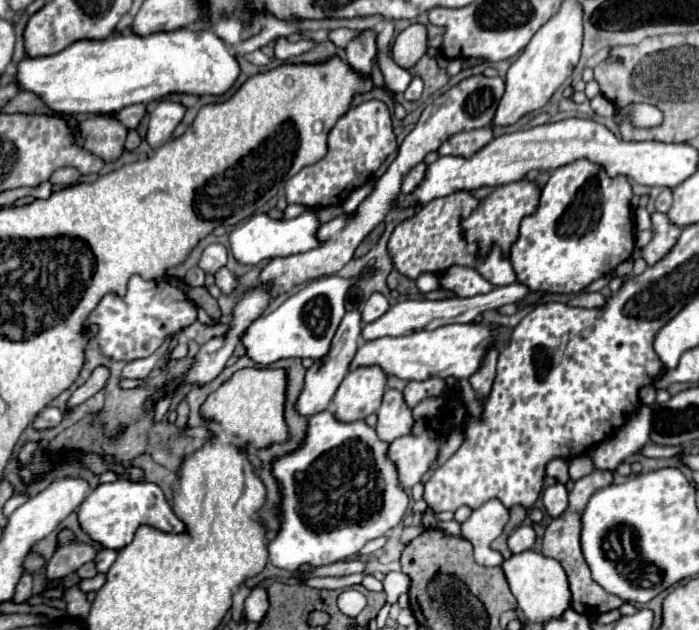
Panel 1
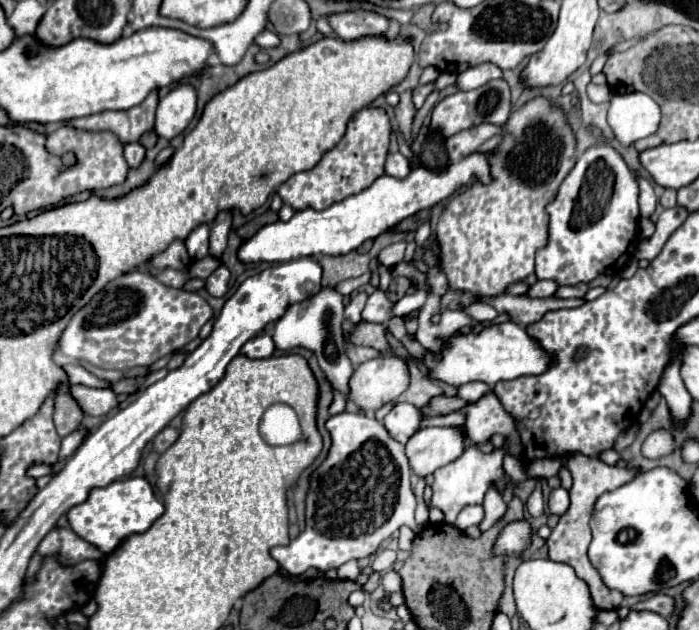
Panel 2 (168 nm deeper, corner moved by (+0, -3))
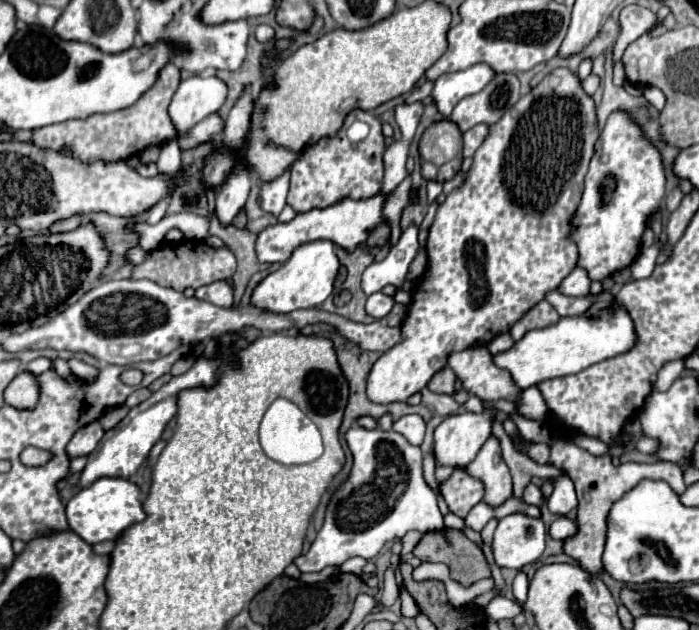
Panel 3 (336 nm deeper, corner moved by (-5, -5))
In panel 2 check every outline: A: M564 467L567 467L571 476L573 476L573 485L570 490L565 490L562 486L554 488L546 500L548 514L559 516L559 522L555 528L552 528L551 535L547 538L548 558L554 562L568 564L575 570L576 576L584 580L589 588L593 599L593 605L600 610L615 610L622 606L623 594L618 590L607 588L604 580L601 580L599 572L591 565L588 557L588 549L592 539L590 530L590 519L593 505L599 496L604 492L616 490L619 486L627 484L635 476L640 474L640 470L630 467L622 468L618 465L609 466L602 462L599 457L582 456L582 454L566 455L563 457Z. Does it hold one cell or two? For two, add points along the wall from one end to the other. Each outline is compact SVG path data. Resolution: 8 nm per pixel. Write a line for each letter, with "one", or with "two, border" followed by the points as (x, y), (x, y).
A: two, border (568, 491), (569, 504), (560, 517)

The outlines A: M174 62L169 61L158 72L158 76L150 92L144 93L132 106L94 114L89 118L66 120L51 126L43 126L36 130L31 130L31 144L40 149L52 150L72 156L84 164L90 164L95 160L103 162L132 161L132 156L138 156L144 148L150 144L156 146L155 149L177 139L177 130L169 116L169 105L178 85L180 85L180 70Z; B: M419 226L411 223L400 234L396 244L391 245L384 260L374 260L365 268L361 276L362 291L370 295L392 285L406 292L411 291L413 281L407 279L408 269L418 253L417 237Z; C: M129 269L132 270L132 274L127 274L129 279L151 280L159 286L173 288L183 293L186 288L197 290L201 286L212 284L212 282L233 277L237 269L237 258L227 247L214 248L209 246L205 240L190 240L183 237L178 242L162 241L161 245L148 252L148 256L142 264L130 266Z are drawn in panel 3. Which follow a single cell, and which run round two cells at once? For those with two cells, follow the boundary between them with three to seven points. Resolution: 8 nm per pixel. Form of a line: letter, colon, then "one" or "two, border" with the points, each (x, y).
A: one
B: one
C: one

